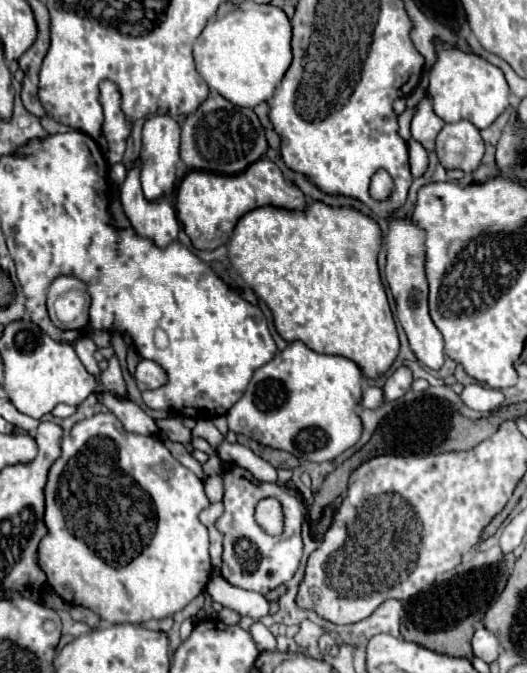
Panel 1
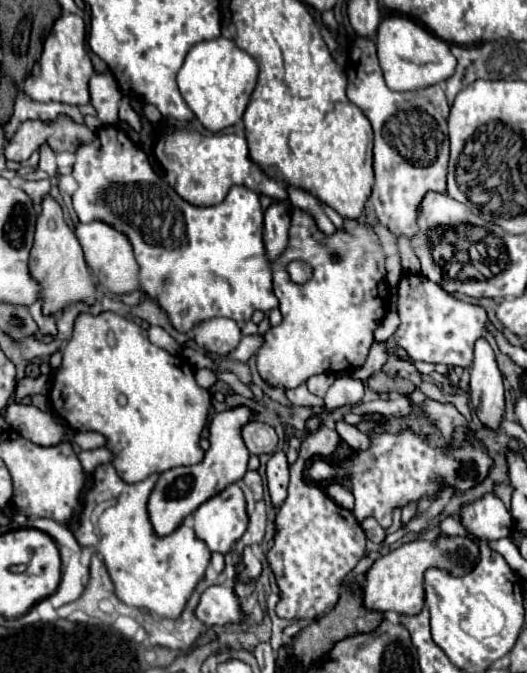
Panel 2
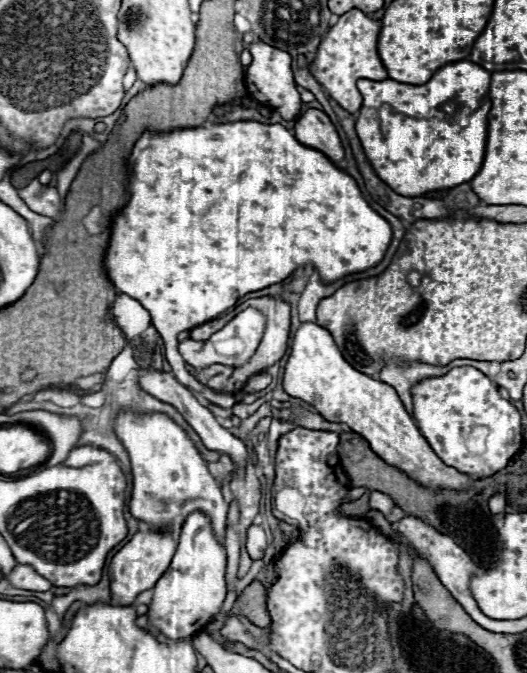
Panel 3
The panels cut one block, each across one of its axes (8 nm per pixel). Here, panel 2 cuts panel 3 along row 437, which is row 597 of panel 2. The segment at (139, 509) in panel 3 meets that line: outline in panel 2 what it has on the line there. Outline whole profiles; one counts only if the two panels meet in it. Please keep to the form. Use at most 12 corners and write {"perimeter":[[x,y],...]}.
{"perimeter":[[94,470],[74,535],[124,604],[178,618],[210,550],[186,524],[158,536],[158,474]]}

